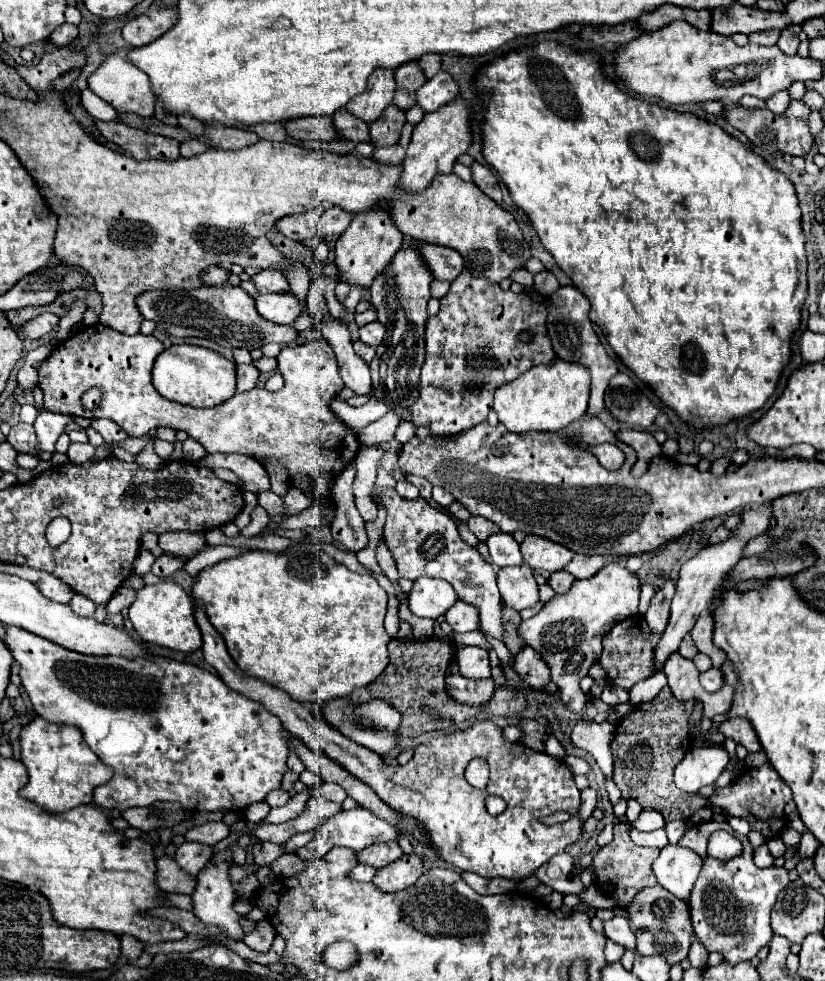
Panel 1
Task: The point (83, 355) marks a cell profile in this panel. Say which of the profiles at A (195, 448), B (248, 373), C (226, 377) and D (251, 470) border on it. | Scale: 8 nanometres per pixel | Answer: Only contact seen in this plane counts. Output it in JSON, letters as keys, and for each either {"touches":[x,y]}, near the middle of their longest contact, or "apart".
{"A":{"touches":[199,442]},"B":{"touches":[245,391]},"C":{"touches":[177,401]},"D":{"touches":[237,453]}}

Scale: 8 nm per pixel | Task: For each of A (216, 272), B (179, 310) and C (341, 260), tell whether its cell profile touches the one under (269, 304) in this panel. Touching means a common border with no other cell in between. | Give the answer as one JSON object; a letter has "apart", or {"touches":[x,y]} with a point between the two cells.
{"A":"apart","B":{"touches":[268,319]},"C":"apart"}

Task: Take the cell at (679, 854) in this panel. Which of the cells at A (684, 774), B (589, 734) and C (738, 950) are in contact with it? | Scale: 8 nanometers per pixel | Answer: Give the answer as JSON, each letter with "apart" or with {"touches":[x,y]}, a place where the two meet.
{"A":"apart","B":"apart","C":{"touches":[700,868]}}

